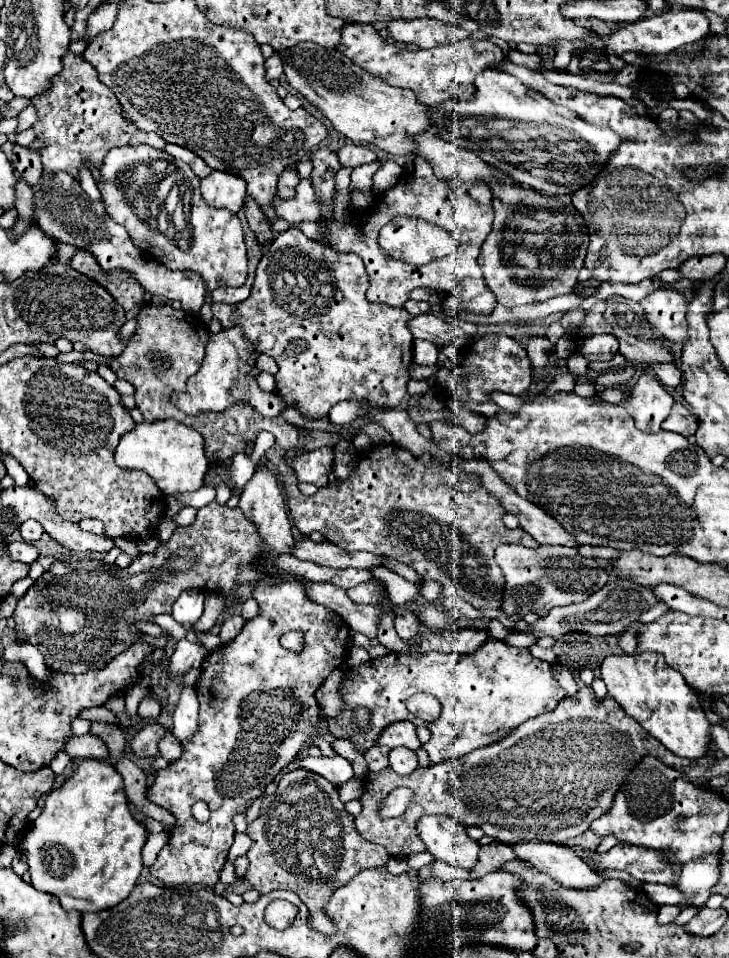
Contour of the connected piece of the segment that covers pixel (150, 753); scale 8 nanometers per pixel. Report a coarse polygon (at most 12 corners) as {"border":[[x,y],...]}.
{"border":[[142,727],[130,749],[136,757],[156,757],[164,729]]}

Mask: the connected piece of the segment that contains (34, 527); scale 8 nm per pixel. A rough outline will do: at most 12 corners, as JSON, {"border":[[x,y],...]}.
{"border":[[38,521],[20,525],[20,535],[28,543],[38,541],[44,529]]}

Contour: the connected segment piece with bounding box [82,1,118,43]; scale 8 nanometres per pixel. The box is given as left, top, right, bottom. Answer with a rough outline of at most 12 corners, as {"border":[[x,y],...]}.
{"border":[[112,1],[88,17],[82,41],[114,25],[118,3]]}

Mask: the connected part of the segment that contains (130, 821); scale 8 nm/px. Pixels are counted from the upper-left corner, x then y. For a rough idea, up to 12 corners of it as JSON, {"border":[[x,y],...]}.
{"border":[[88,759],[20,843],[66,911],[128,897],[146,829]]}

